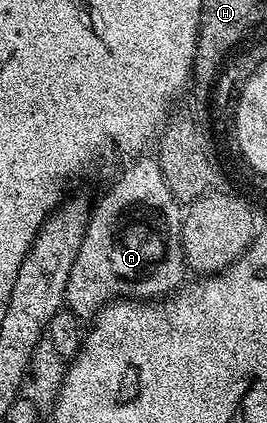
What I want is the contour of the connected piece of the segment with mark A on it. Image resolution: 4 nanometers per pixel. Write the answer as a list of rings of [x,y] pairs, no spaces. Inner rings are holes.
[[[138,164],[138,167],[134,167],[132,170],[127,169],[123,176],[114,178],[111,185],[113,185],[113,188],[98,201],[97,208],[92,208],[89,222],[85,225],[85,236],[79,245],[79,253],[75,253],[75,265],[71,265],[71,277],[67,277],[67,285],[65,286],[64,306],[68,310],[74,311],[78,320],[81,321],[92,320],[101,310],[103,303],[116,300],[118,297],[124,297],[129,301],[150,301],[154,296],[154,291],[172,287],[181,275],[180,247],[177,244],[177,209],[173,205],[173,200],[169,197],[169,192],[165,190],[164,183],[161,183],[156,168],[153,168],[150,164]]]

